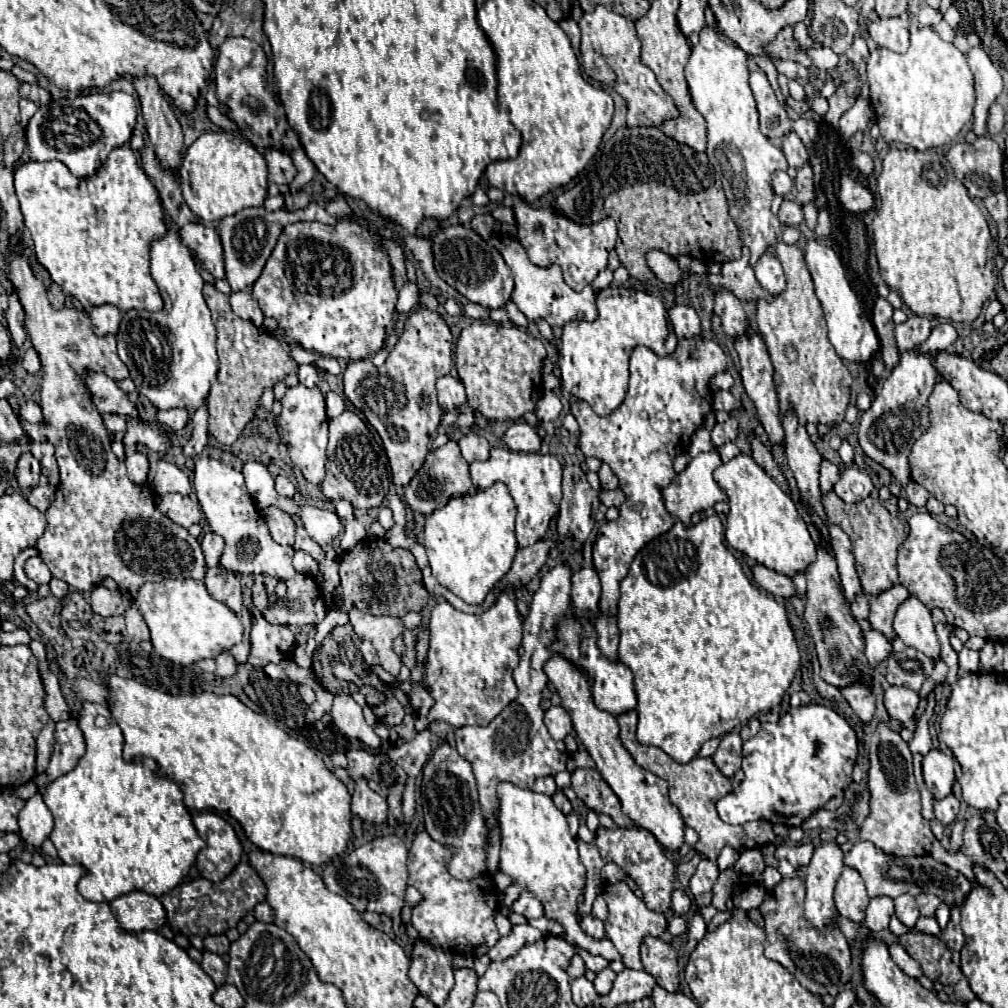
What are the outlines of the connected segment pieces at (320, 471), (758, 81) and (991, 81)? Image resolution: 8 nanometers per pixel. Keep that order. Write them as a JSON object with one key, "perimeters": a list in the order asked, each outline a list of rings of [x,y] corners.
{"perimeters":[[[[303,384],[289,388],[281,400],[281,416],[277,420],[279,436],[289,444],[291,462],[301,470],[307,482],[319,486],[325,478],[325,446],[327,446],[327,414],[325,414],[325,398],[321,398],[319,388],[305,388]]],[[[751,72],[751,90],[759,108],[759,128],[767,138],[783,138],[791,130],[791,118],[779,104],[765,72]]],[[[977,46],[967,52],[967,62],[971,72],[975,74],[975,90],[977,90],[977,104],[975,104],[975,118],[973,118],[973,132],[977,136],[987,134],[987,116],[991,104],[999,98],[1003,90],[1003,80],[997,66],[991,62],[987,52]]]]}

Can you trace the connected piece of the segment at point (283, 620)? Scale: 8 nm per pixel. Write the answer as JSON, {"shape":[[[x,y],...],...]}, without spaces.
{"shape":[[[295,574],[295,578],[287,580],[287,596],[285,600],[277,602],[277,606],[270,606],[267,597],[263,596],[265,577],[256,575],[252,587],[253,604],[267,622],[271,624],[319,624],[325,614],[327,606],[321,598],[321,590],[313,576]]]}

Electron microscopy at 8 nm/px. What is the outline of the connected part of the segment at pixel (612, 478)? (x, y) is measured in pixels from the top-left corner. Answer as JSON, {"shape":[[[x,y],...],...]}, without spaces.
{"shape":[[[607,464],[601,466],[599,480],[601,480],[601,488],[603,490],[615,490],[615,488],[619,488],[619,480],[617,480],[617,476],[611,472],[611,468]]]}

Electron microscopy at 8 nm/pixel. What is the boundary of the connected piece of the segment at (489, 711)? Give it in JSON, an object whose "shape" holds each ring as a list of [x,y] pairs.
{"shape":[[[501,592],[497,604],[483,614],[465,614],[455,610],[447,600],[441,600],[431,610],[429,622],[429,652],[425,660],[425,684],[435,704],[429,712],[431,718],[443,720],[455,728],[461,726],[485,726],[489,724],[509,702],[517,698],[517,686],[513,680],[513,668],[519,664],[517,648],[521,646],[523,616],[519,614],[511,594]]]}

